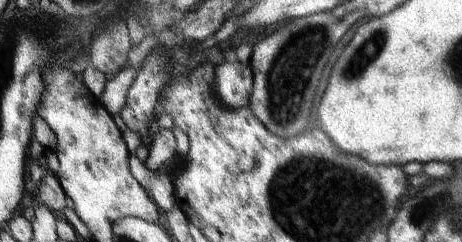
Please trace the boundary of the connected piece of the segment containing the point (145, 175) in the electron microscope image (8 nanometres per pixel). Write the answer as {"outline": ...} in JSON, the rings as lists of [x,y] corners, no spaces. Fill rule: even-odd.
{"outline":[[[136,153],[129,156],[128,168],[132,176],[138,181],[138,184],[149,194],[152,200],[158,204],[160,211],[170,212],[177,206],[175,197],[175,186],[170,181],[169,174],[158,176],[151,171],[150,164],[140,161]]]}

